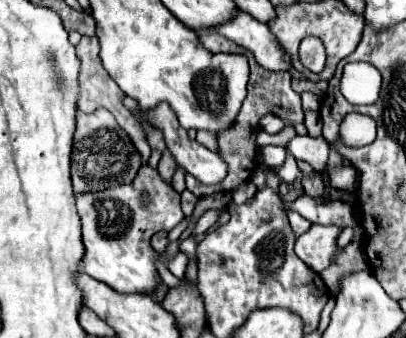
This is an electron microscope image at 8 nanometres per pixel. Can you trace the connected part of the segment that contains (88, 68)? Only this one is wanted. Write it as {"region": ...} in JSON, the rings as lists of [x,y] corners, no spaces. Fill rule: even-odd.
{"region":[[[83,37],[83,39],[79,41],[79,45],[77,45],[77,57],[79,57],[79,61],[81,61],[81,73],[79,73],[81,99],[79,99],[79,109],[81,109],[81,111],[95,111],[97,107],[109,109],[109,111],[115,115],[119,127],[131,137],[133,145],[141,151],[145,163],[147,163],[147,159],[149,159],[149,155],[151,155],[151,147],[149,147],[149,143],[147,143],[147,135],[145,135],[143,127],[137,123],[137,119],[133,117],[133,113],[123,105],[125,93],[123,93],[123,91],[119,89],[119,85],[109,77],[109,73],[101,67],[99,43],[97,43],[97,39],[95,39],[95,37]]]}

